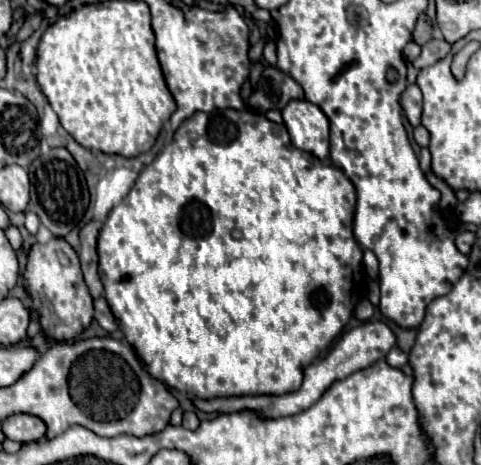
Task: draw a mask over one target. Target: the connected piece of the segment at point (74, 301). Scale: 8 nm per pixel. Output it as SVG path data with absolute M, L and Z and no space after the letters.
M52 236L46 244L34 242L26 254L26 270L24 270L24 290L32 298L30 312L38 314L40 328L50 342L74 340L86 328L90 328L94 320L92 296L82 280L80 262L76 250L58 236Z

